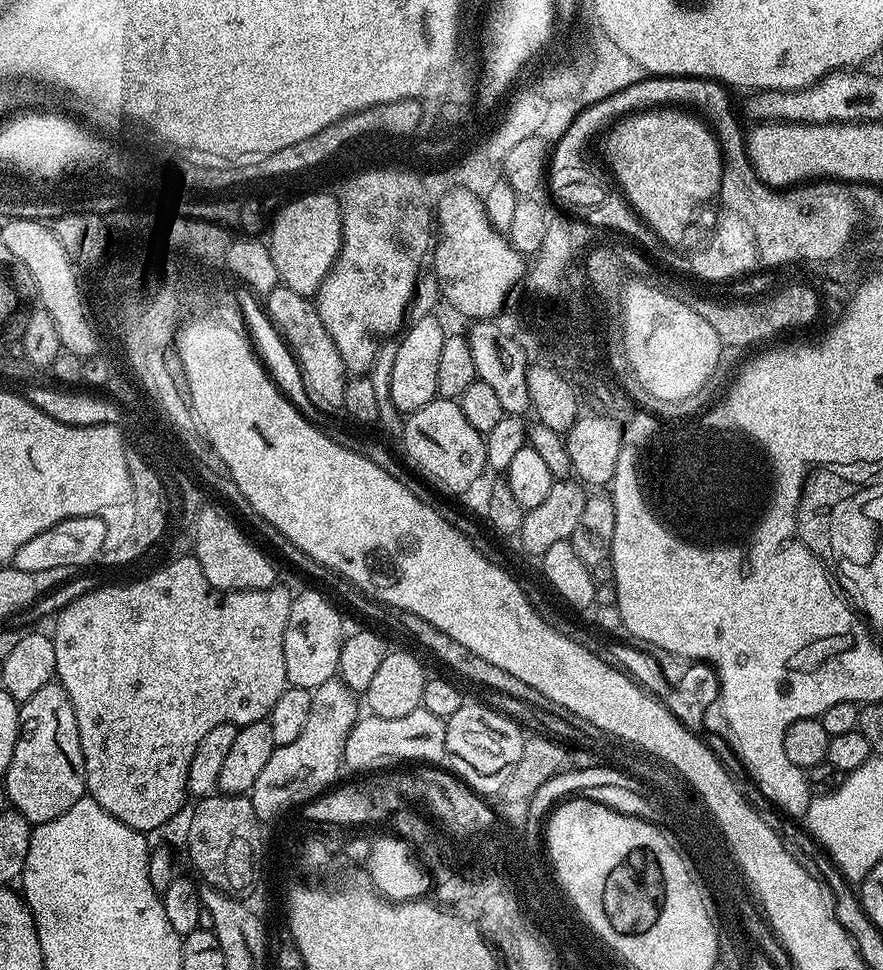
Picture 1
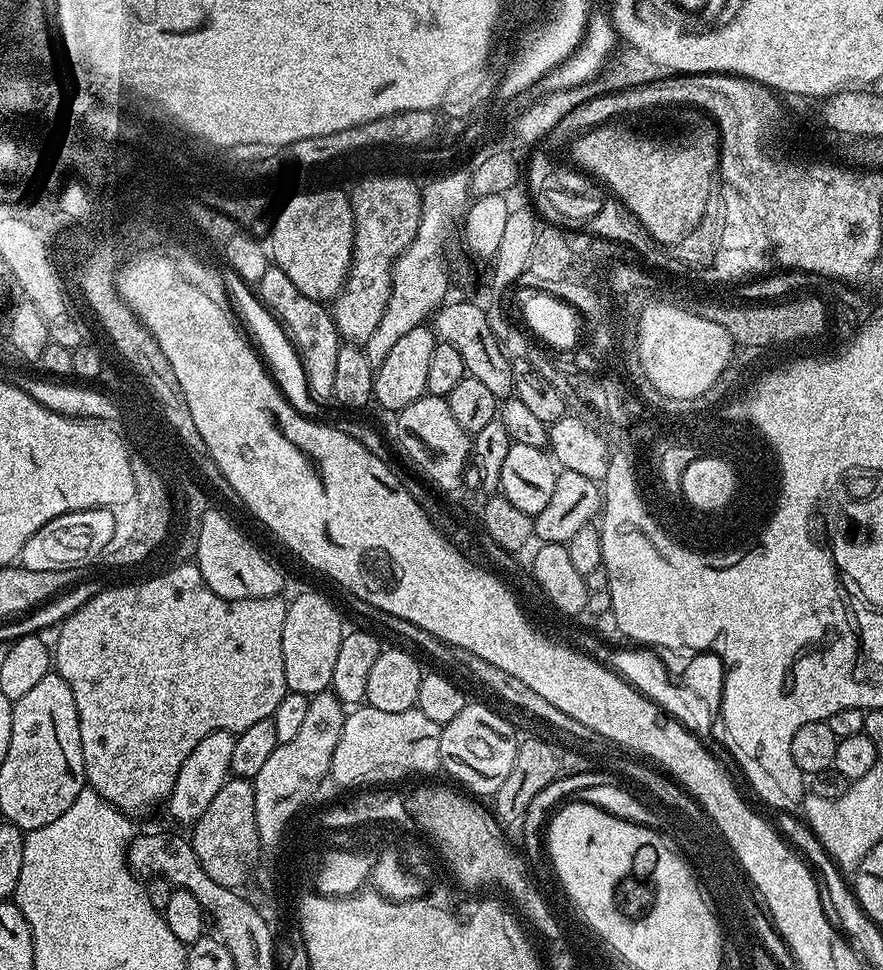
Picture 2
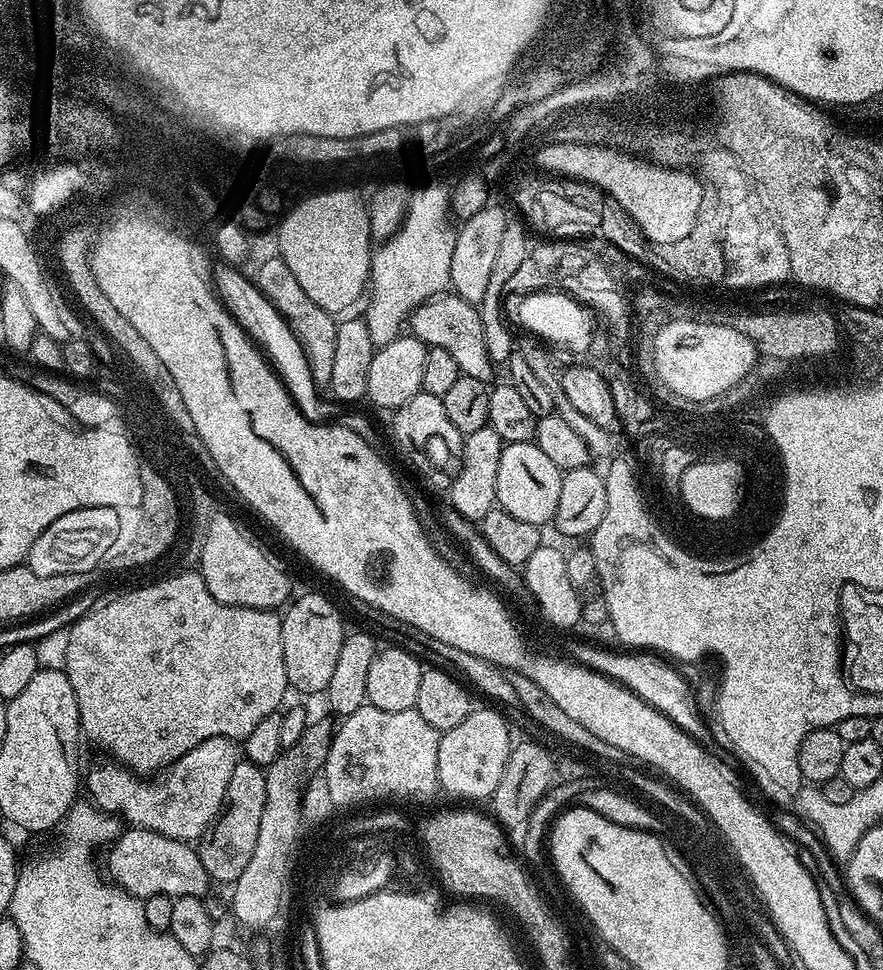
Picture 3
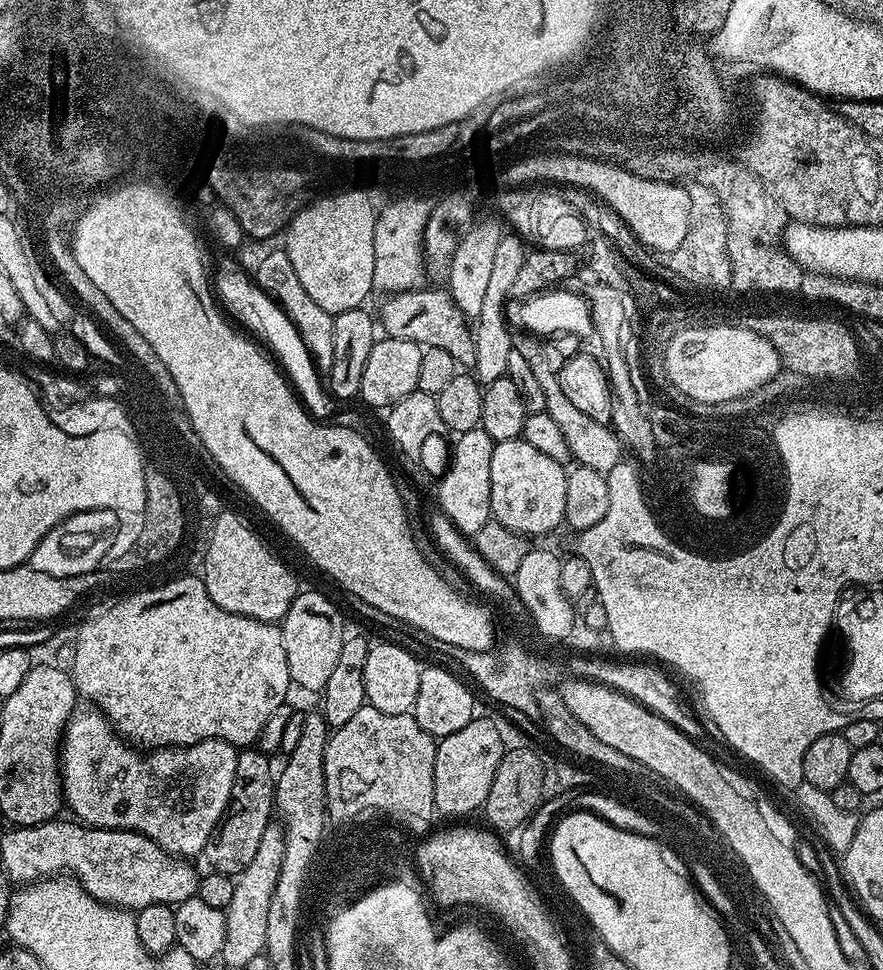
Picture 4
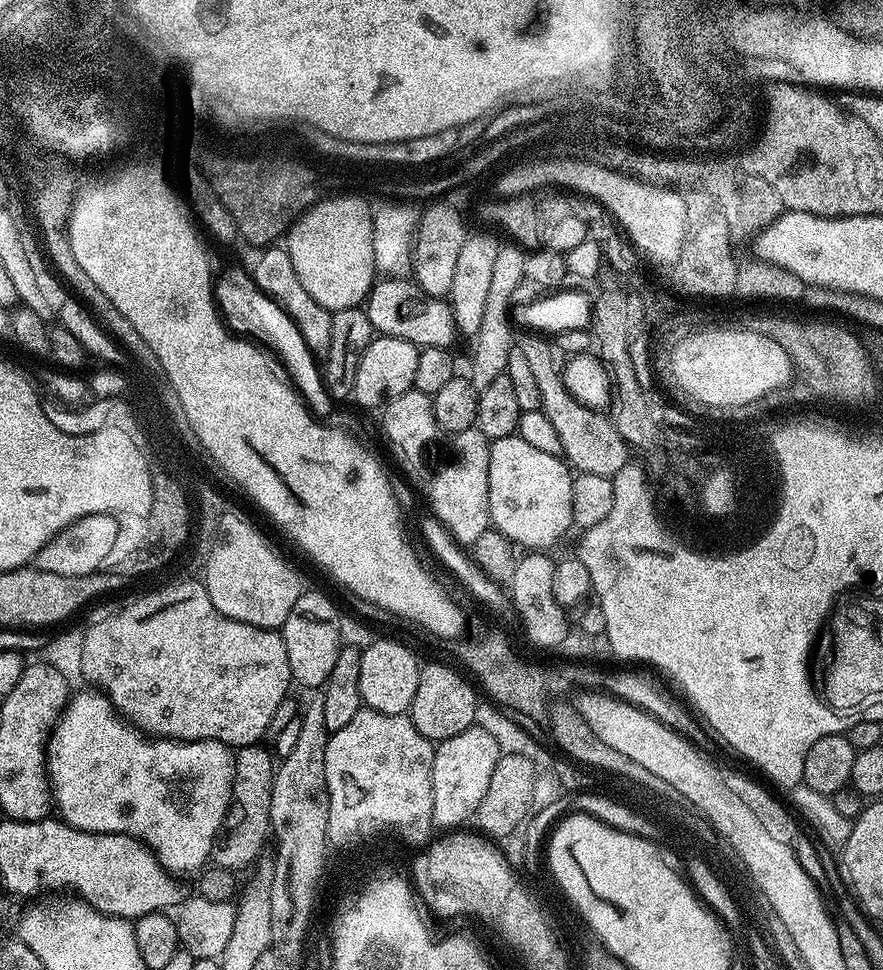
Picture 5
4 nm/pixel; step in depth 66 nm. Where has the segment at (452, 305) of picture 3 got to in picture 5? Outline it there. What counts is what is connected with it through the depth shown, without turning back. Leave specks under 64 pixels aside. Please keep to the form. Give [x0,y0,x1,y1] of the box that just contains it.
[366,278,457,349]

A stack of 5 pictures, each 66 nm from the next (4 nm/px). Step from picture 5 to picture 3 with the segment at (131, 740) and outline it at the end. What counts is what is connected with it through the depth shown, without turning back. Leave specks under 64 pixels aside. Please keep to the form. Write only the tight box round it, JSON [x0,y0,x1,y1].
[86,736,237,842]

